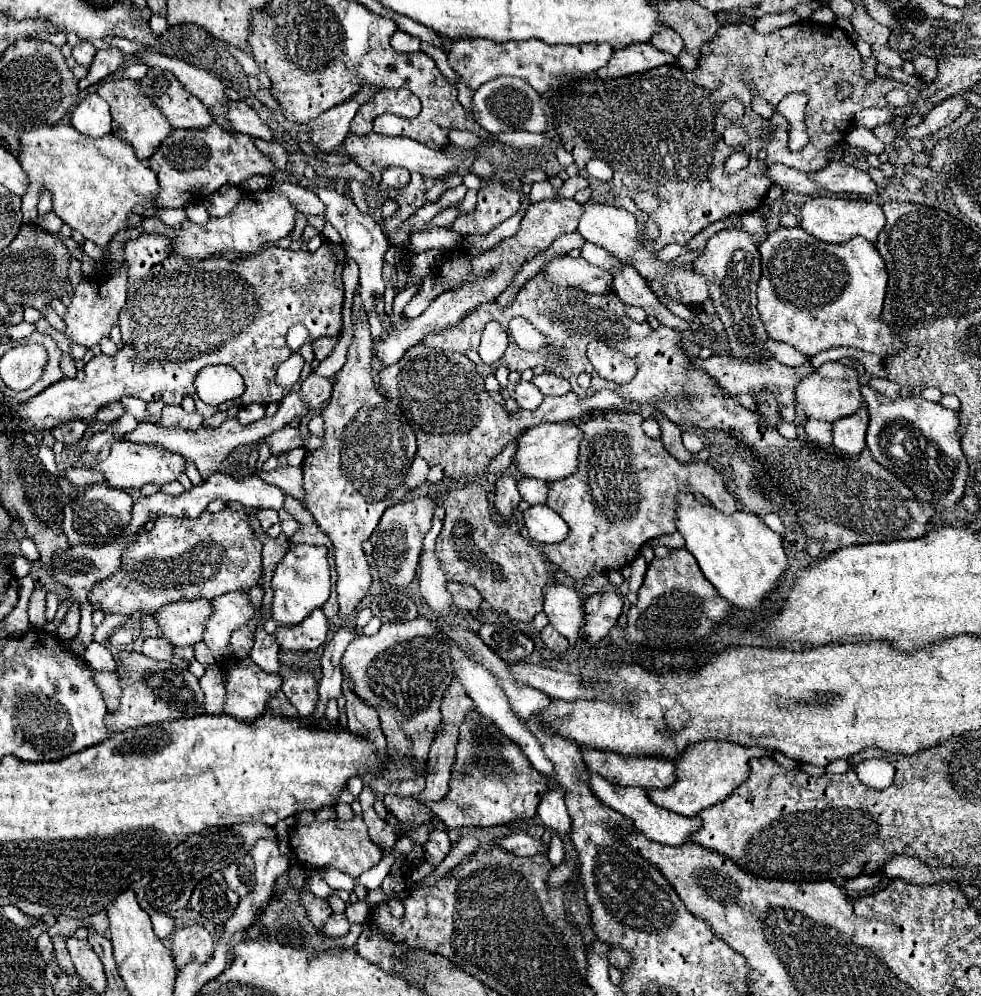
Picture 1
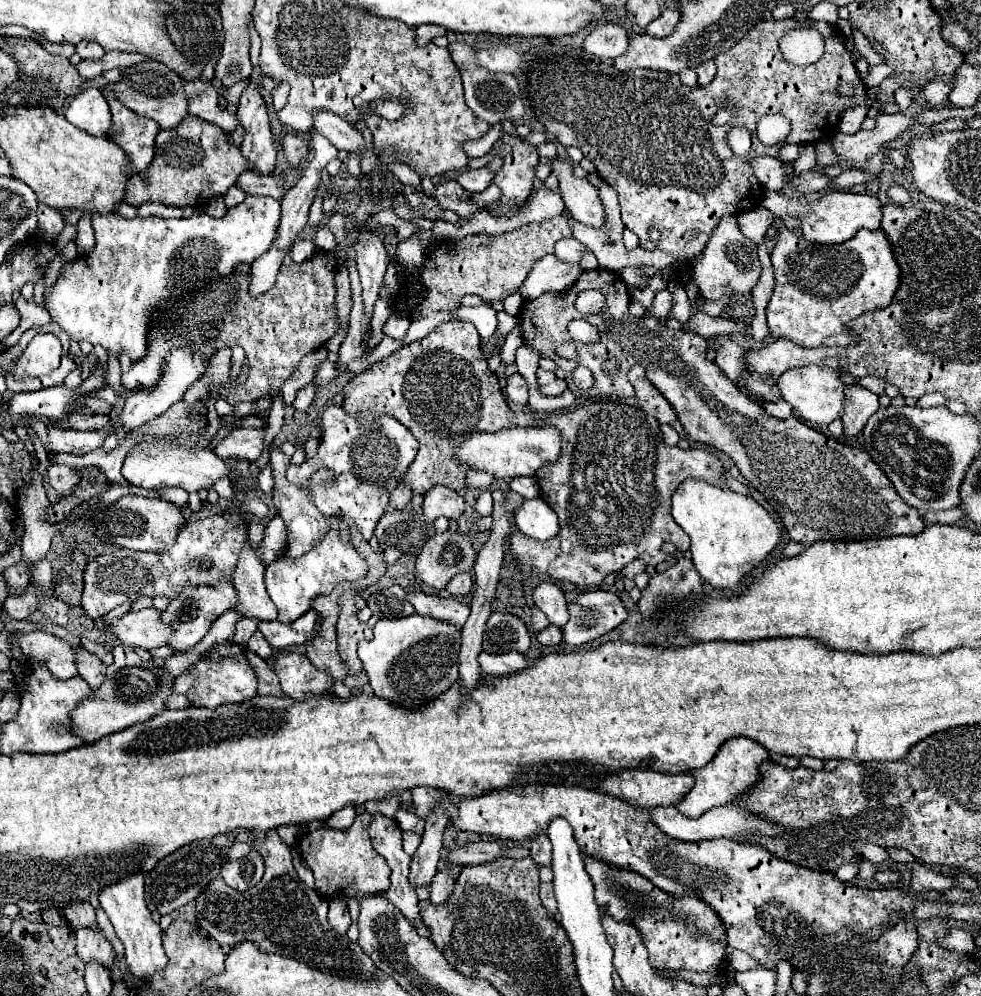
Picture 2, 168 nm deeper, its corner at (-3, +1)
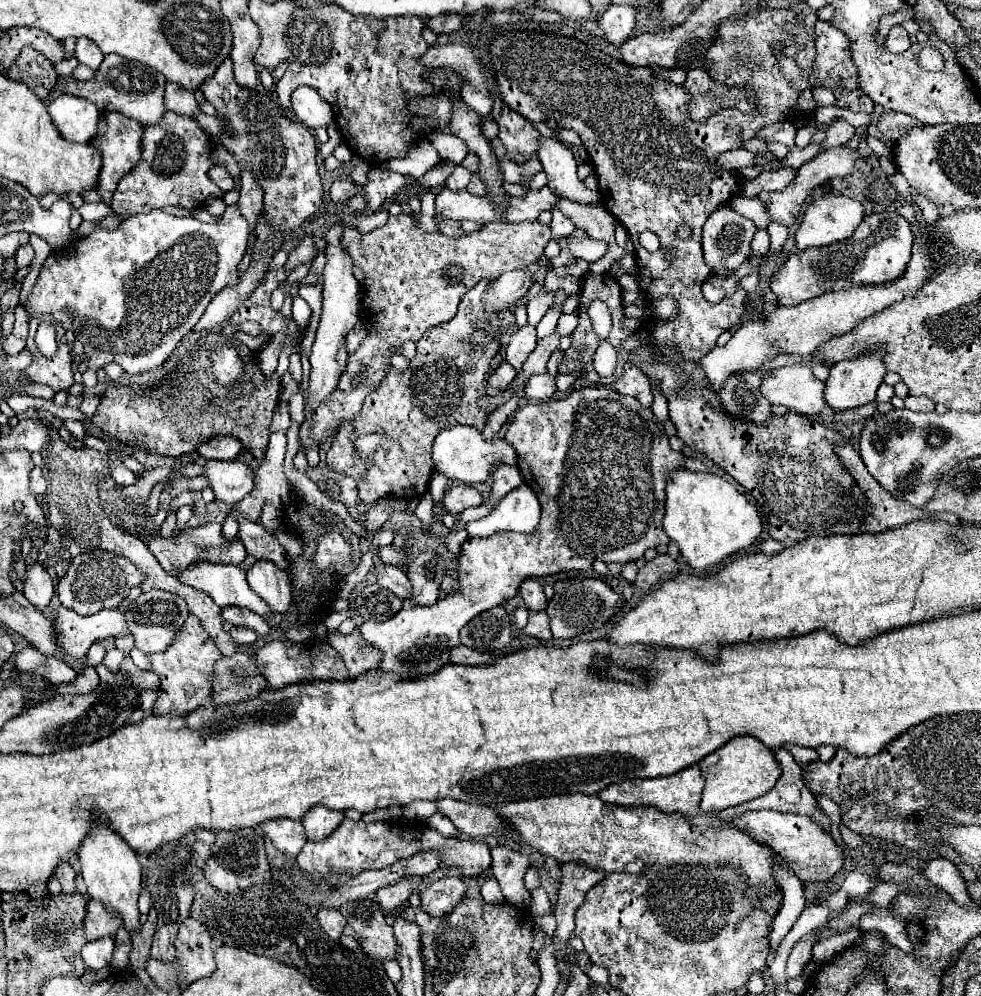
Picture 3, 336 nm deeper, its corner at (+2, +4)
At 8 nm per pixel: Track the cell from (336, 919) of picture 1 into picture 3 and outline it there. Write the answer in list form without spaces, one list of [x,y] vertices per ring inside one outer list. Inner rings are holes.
[[[319,910],[317,912],[317,920],[319,926],[327,932],[327,936],[331,936],[333,940],[339,940],[339,936],[343,934],[343,928],[347,924],[347,920],[341,916],[339,910]]]

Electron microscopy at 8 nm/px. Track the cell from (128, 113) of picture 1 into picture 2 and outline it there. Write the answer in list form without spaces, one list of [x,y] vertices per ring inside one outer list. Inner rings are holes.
[[[102,91],[106,93],[106,101],[112,111],[112,127],[108,131],[108,139],[118,143],[126,151],[126,155],[132,159],[134,169],[140,173],[152,163],[154,139],[160,131],[160,125],[124,107],[124,103],[120,103],[114,91]]]

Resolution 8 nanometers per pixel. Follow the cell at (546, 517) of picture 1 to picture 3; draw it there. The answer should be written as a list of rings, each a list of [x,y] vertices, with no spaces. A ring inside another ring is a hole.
[[[521,484],[519,488],[511,490],[511,494],[507,494],[487,518],[469,522],[465,530],[469,536],[479,538],[491,536],[501,530],[529,534],[537,528],[539,518],[541,518],[541,506],[535,492],[527,484]]]

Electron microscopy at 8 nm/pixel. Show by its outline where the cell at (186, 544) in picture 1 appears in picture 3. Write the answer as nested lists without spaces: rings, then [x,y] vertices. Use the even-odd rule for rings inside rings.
[[[91,550],[71,560],[69,570],[57,584],[57,596],[69,610],[81,616],[91,616],[95,612],[101,612],[103,608],[117,608],[123,596],[129,594],[131,586],[141,584],[141,580],[143,572],[135,568],[135,564],[131,564],[127,558],[105,550]]]

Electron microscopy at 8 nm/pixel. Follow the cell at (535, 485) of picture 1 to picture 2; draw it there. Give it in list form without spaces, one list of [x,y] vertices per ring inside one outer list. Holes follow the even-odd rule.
[[[514,477],[510,481],[510,491],[520,493],[524,499],[534,499],[534,497],[540,495],[538,483],[536,483],[534,477]]]

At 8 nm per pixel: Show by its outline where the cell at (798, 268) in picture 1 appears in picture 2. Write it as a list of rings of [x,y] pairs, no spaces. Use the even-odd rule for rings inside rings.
[[[784,229],[778,235],[776,247],[770,255],[772,267],[774,267],[774,291],[770,297],[770,303],[766,307],[768,317],[768,329],[774,339],[788,339],[800,347],[820,347],[820,345],[852,345],[856,343],[856,335],[848,331],[850,321],[856,317],[884,309],[890,305],[896,289],[898,289],[898,277],[900,269],[892,255],[890,243],[884,235],[884,231],[868,231],[860,229],[850,241],[844,241],[840,245],[818,245],[808,243],[804,237],[796,237],[792,231]]]

